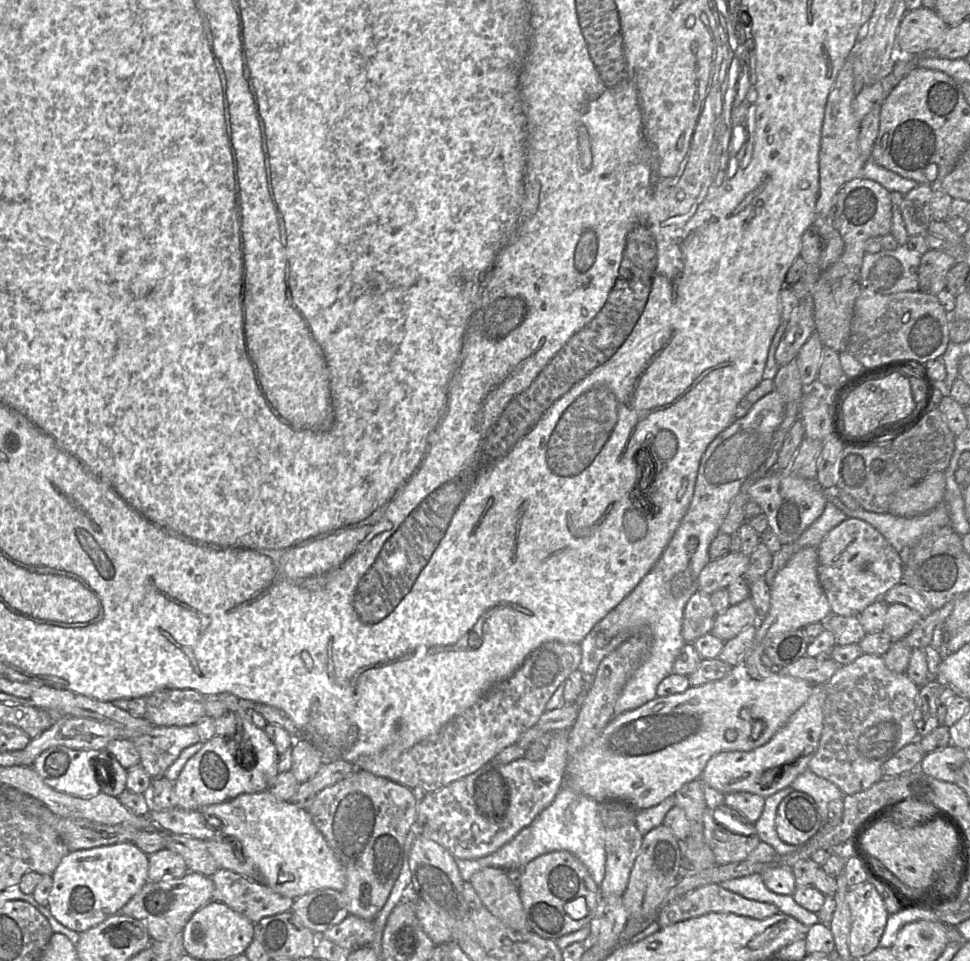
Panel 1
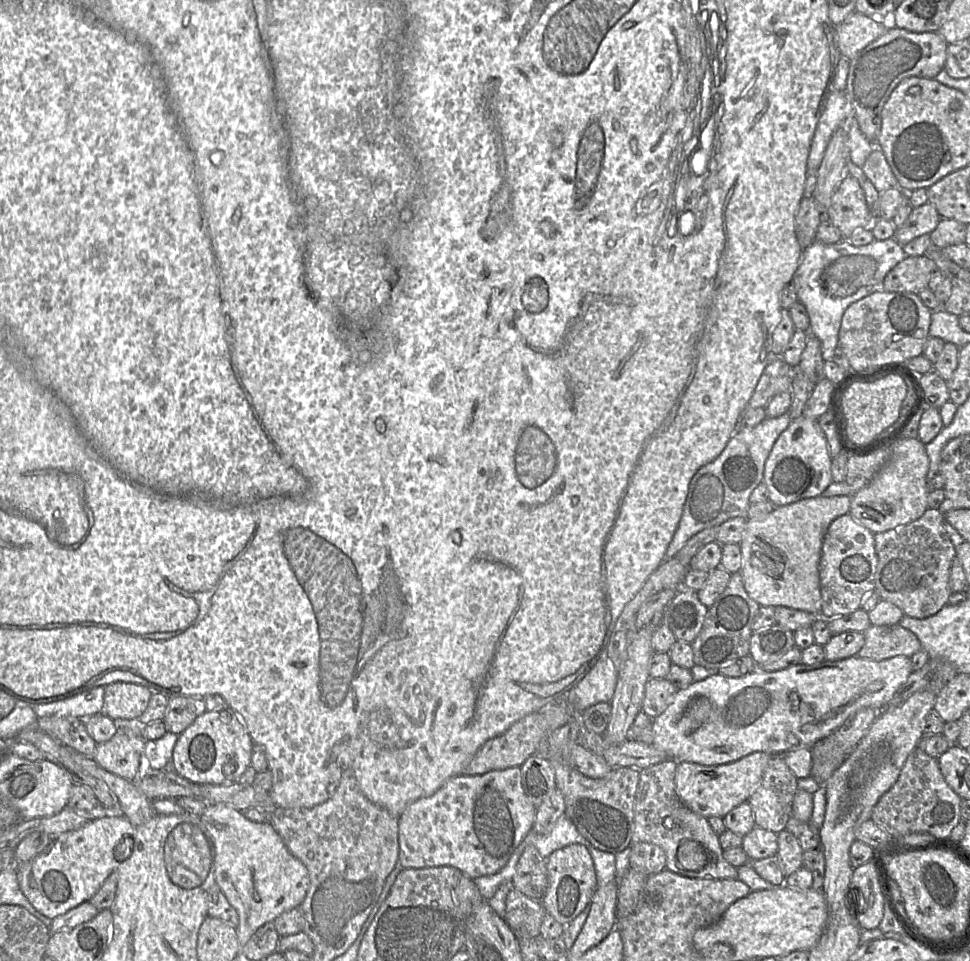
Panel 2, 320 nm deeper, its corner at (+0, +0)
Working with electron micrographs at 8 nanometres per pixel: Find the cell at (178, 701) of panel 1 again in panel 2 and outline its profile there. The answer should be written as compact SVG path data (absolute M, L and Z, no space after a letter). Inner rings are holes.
M115 682L102 687L105 687L102 712L112 720L138 720L152 695L148 687L130 682Z

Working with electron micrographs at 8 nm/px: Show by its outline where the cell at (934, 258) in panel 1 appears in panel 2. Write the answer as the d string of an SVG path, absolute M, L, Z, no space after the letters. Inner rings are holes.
M926 255L907 256L899 262L884 278L885 292L919 294L928 288L930 275L936 265Z

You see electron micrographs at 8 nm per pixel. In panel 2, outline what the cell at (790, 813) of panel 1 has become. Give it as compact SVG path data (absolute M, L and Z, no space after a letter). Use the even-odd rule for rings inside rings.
M771 755L760 785L747 801L751 807L755 825L776 834L785 829L792 816L792 803L798 789L797 778L785 763L783 755Z

